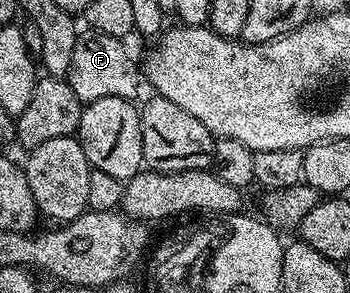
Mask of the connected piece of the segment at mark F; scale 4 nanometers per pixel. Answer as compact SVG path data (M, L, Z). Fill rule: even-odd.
M92 31L91 36L80 35L73 46L73 62L66 74L67 84L84 106L97 102L97 98L121 98L134 101L139 92L141 64L131 57L124 41L118 36Z

